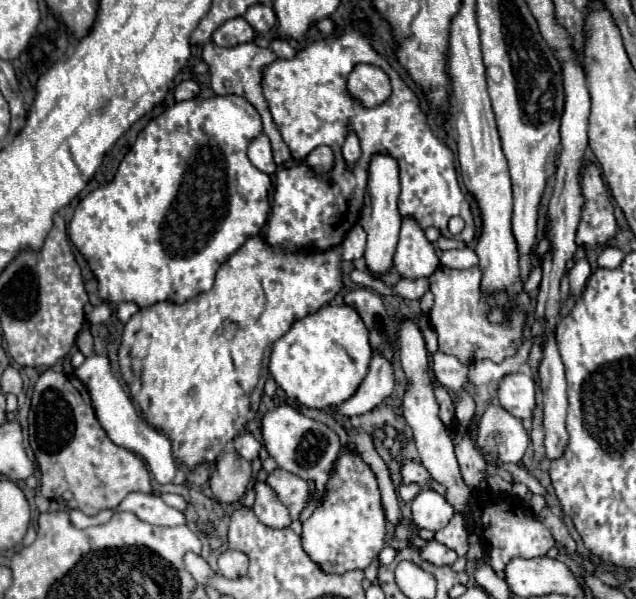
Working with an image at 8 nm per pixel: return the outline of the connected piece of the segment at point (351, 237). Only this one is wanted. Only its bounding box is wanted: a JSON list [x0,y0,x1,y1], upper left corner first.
[342,225,366,261]

